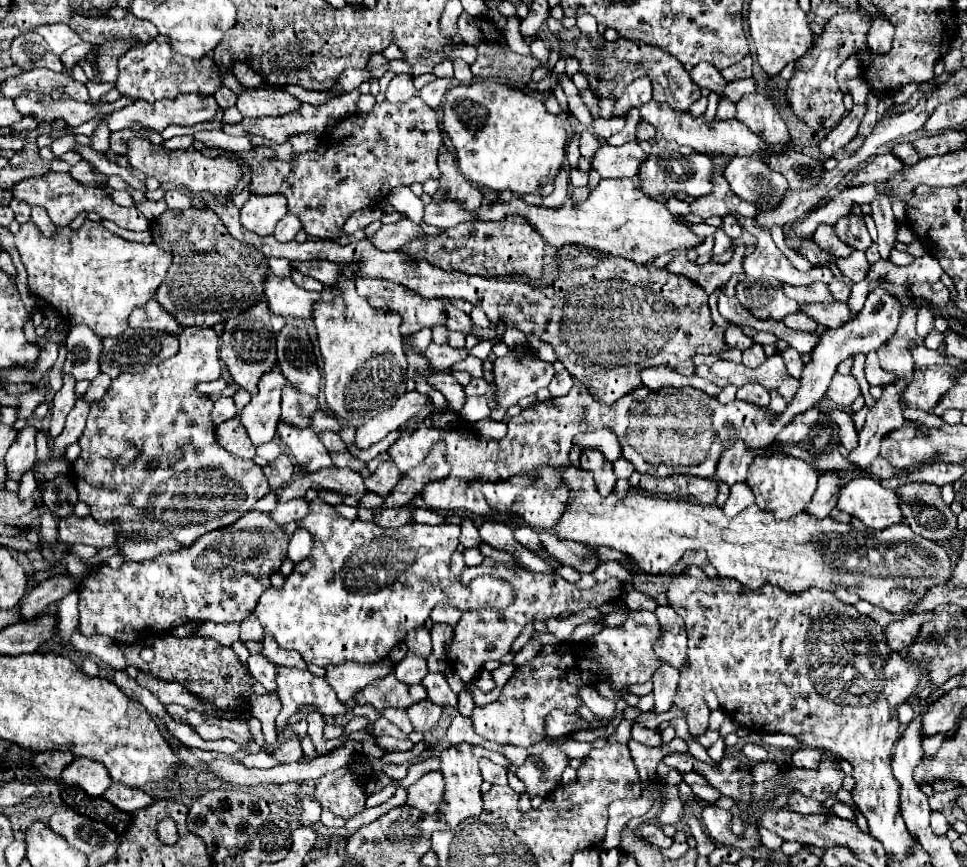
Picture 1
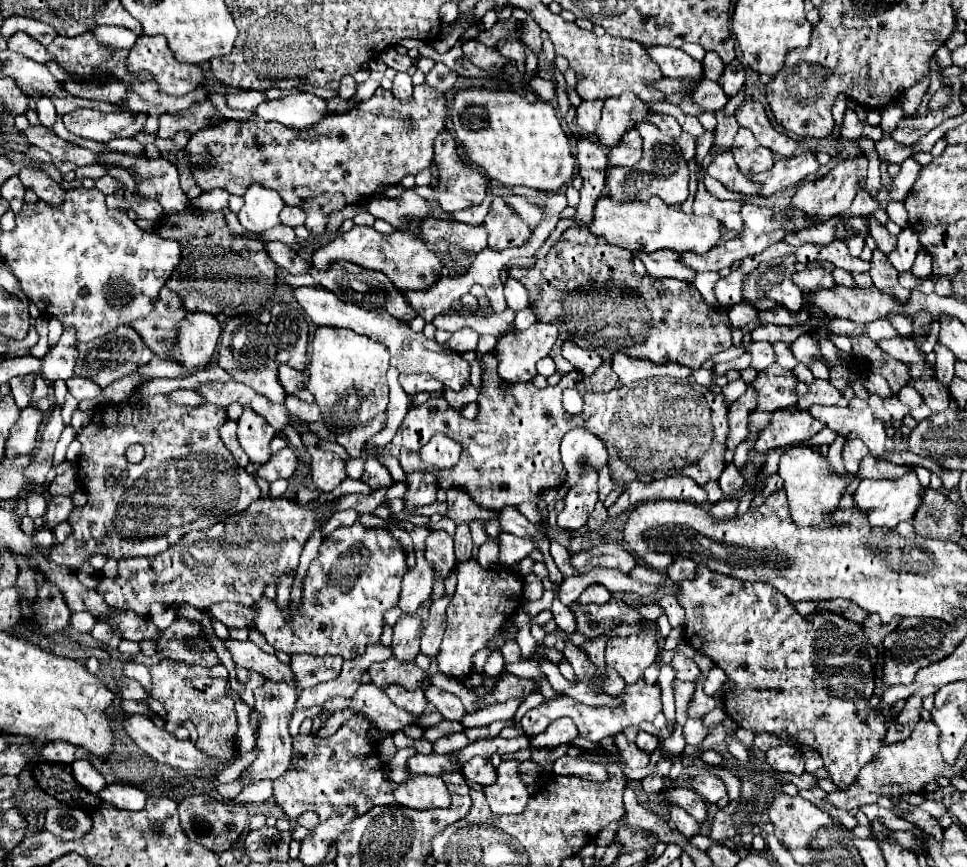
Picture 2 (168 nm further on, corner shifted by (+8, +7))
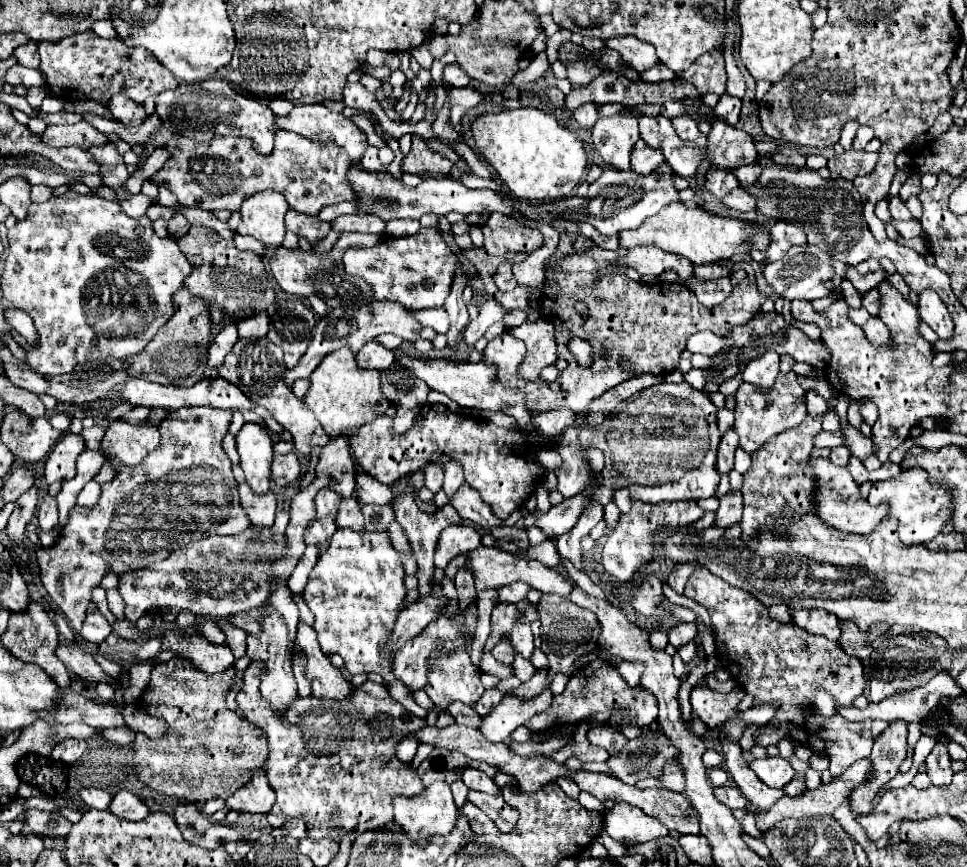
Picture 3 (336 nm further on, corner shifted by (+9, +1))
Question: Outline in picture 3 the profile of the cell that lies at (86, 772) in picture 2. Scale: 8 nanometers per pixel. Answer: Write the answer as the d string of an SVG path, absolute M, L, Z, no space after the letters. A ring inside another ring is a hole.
M84 788L80 792L82 800L90 806L90 808L98 808L98 810L108 810L108 804L112 800L112 796L104 790L96 790L96 788Z

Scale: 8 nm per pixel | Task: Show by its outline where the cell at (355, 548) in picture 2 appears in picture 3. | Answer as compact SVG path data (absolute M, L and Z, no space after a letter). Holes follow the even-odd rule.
M338 528L336 530L336 542L330 540L326 552L320 556L318 564L314 566L308 586L304 590L304 600L310 606L310 610L316 616L314 630L318 632L318 642L324 654L340 654L344 660L344 666L350 674L364 674L364 672L376 672L386 680L386 688L394 700L398 700L408 712L412 712L418 718L426 718L428 710L420 708L414 702L414 690L402 686L398 678L392 674L392 658L382 658L380 648L388 642L390 632L397 620L397 610L404 602L407 589L404 585L405 570L400 562L399 554L391 543L388 532L354 532L350 528Z

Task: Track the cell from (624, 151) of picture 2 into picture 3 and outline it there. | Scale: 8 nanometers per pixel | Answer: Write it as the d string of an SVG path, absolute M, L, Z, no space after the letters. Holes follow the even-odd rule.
M638 140L636 142L636 148L632 152L632 170L638 172L638 174L650 174L654 172L656 168L660 168L664 162L664 156L662 152L658 152L656 148L650 148L646 146L644 140Z

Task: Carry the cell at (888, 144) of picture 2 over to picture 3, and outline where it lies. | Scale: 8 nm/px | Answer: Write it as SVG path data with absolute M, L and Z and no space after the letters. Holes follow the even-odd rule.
M864 150L842 152L828 160L830 176L832 178L850 178L850 180L854 180L856 176L866 176L874 170L876 160L878 160L878 154L874 154L874 152L864 152Z

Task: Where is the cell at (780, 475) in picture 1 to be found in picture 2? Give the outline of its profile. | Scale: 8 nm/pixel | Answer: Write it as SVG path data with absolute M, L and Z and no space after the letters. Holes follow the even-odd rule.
M791 446L779 462L779 476L785 482L785 492L789 500L789 514L797 526L827 526L829 512L839 504L843 488L853 480L853 476L841 478L839 474L829 474L827 464L821 454L813 452L809 446Z

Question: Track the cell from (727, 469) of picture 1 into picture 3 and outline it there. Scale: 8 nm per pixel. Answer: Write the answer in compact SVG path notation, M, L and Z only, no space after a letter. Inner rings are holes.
M730 490L724 498L720 498L720 508L716 510L716 520L712 526L730 528L736 526L742 518L742 492Z

